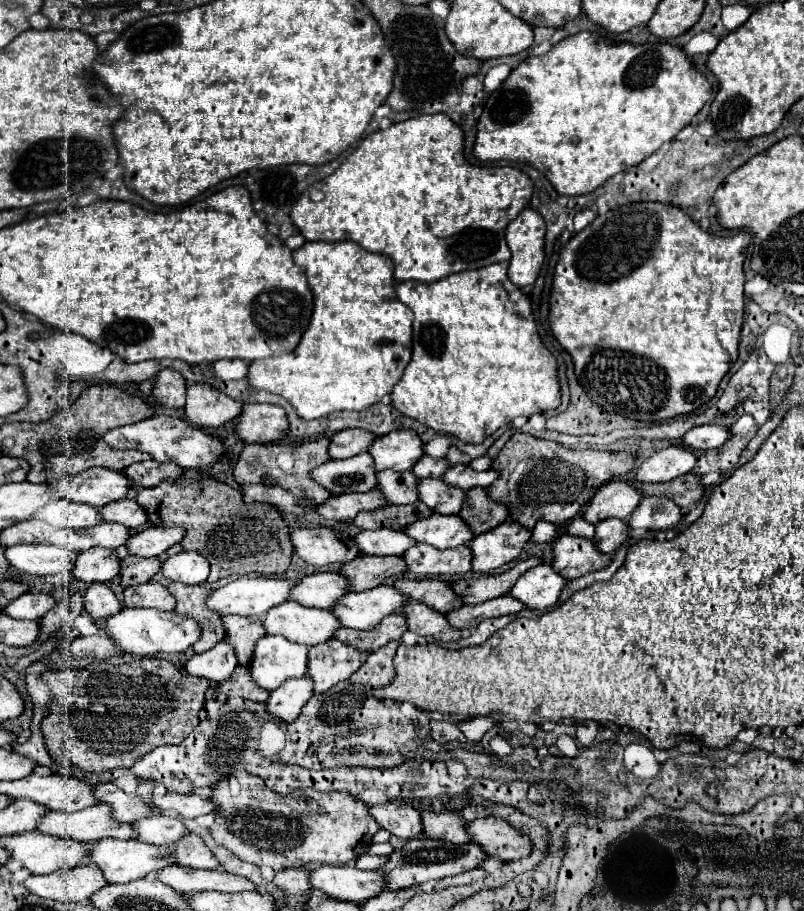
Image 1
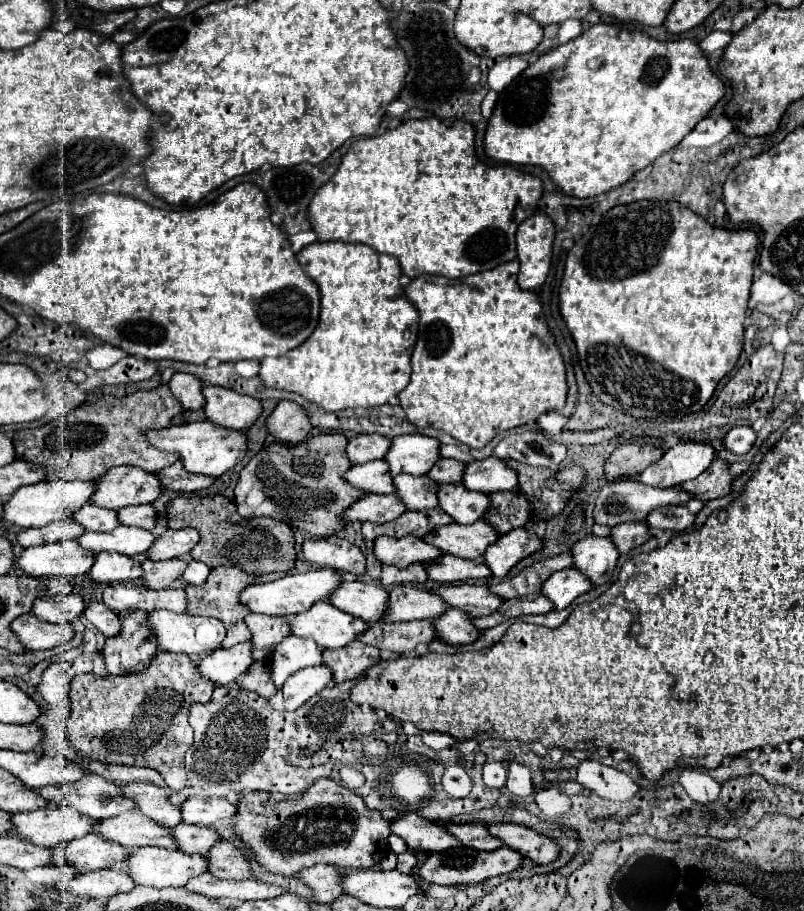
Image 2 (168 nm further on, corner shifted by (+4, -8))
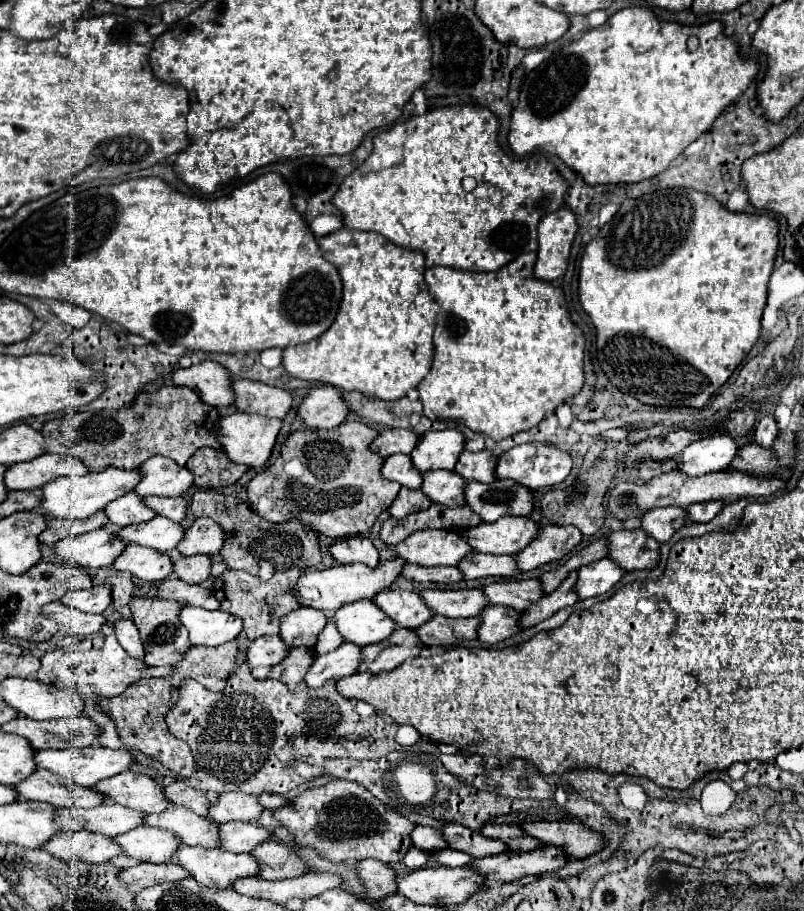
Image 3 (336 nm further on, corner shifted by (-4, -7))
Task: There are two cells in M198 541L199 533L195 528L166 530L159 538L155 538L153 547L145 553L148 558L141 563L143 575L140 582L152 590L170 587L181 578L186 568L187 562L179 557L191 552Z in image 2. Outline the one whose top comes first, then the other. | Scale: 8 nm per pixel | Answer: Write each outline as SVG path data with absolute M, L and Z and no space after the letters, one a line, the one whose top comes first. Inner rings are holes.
M169 528L159 538L155 538L153 547L145 553L148 560L161 561L179 559L180 556L191 552L199 541L199 533L195 528Z
M176 558L161 561L144 560L141 563L143 575L140 582L145 588L152 590L168 588L175 580L181 578L186 563L184 560Z

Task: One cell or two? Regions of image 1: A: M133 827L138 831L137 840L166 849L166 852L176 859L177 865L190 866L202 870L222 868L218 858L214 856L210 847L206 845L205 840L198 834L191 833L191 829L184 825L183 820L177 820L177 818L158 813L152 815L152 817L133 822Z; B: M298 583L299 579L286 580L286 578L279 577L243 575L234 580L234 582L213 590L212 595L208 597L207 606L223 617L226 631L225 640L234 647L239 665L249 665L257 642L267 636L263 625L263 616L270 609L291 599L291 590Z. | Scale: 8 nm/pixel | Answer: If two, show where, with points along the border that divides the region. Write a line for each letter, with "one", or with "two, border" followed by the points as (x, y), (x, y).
A: two, border (191, 834), (178, 841), (165, 848)
B: two, border (222, 616), (228, 613), (235, 613), (255, 615), (262, 619)

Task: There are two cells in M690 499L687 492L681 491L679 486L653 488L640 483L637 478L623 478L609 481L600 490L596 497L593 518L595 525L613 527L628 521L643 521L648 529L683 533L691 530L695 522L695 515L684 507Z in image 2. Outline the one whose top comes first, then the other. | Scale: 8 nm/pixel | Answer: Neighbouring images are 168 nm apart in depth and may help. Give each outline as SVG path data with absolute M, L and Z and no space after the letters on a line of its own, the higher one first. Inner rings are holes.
M623 478L609 481L596 497L593 510L595 525L613 527L628 521L643 521L647 514L654 509L669 505L686 505L691 499L687 492L681 491L679 486L673 488L653 488L640 483L637 478Z
M669 505L654 509L644 518L648 529L669 530L673 534L691 530L695 522L695 515L684 505Z

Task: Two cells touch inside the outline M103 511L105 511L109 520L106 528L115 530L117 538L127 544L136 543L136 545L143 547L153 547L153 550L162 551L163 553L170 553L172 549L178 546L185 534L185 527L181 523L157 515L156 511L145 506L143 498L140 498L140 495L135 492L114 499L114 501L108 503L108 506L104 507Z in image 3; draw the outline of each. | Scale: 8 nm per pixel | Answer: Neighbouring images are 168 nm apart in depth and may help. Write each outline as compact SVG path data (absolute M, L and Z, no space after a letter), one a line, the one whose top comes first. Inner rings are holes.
M135 492L128 493L119 499L114 499L103 511L108 517L109 522L106 528L120 530L134 524L144 523L156 517L156 511L145 506L143 498Z
M156 514L150 521L124 527L116 532L121 542L136 543L143 547L153 547L153 550L163 553L170 553L183 539L185 527L177 521Z

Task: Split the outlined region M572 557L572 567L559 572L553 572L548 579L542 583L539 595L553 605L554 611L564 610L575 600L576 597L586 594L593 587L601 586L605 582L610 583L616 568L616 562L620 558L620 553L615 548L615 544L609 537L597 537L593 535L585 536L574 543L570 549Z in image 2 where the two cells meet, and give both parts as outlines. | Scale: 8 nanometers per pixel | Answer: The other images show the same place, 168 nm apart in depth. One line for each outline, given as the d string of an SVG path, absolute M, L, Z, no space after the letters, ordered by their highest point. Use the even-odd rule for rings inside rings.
M585 536L570 549L572 567L586 576L593 587L610 583L620 553L609 537Z
M566 568L553 572L542 583L539 595L553 605L554 611L564 610L576 597L586 594L593 586L588 578L575 568Z

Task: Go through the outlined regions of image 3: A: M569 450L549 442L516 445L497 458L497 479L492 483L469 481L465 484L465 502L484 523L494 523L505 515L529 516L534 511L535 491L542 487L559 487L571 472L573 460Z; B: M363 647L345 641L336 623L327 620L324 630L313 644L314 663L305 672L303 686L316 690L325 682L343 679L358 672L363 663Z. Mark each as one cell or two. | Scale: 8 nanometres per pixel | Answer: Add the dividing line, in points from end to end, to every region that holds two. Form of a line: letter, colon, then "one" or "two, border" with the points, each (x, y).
A: two, border (497, 478), (512, 479), (528, 486), (534, 491)
B: two, border (345, 641), (333, 650), (314, 656)

